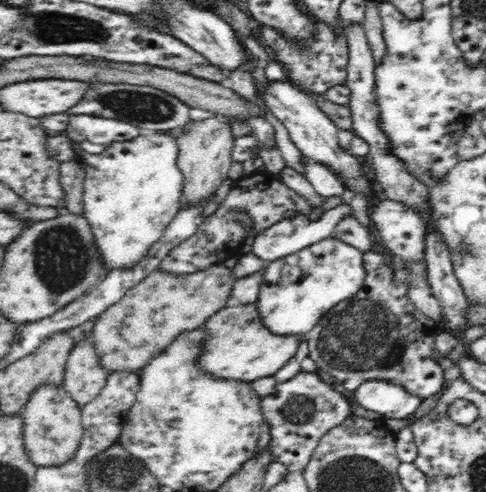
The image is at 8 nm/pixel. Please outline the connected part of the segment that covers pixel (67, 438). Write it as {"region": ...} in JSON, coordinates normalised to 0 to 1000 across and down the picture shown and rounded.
{"region":[[[86,780],[64,801],[43,841],[49,907],[62,939],[78,949],[123,949],[138,943],[171,890],[167,831],[126,780]]]}

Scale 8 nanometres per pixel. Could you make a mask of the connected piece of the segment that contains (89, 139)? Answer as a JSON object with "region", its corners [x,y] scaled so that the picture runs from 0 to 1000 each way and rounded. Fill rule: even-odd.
{"region":[[[144,232],[134,268],[181,313],[206,313],[230,291],[255,289],[288,276],[290,262],[249,244]]]}

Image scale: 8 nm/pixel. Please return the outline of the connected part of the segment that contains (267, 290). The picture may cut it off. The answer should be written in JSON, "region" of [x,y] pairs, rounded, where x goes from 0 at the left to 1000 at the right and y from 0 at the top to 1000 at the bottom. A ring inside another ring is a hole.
{"region":[[[683,480],[605,516],[549,533],[525,620],[539,659],[560,679],[628,687],[681,626],[745,585],[751,561],[747,512]]]}

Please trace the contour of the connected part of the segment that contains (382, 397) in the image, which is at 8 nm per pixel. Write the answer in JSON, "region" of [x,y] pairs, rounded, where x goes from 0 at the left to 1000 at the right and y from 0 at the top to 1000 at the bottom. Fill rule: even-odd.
{"region":[[[788,772],[745,776],[728,797],[728,813],[753,833],[784,839],[788,852],[840,852],[868,817],[827,785]]]}

